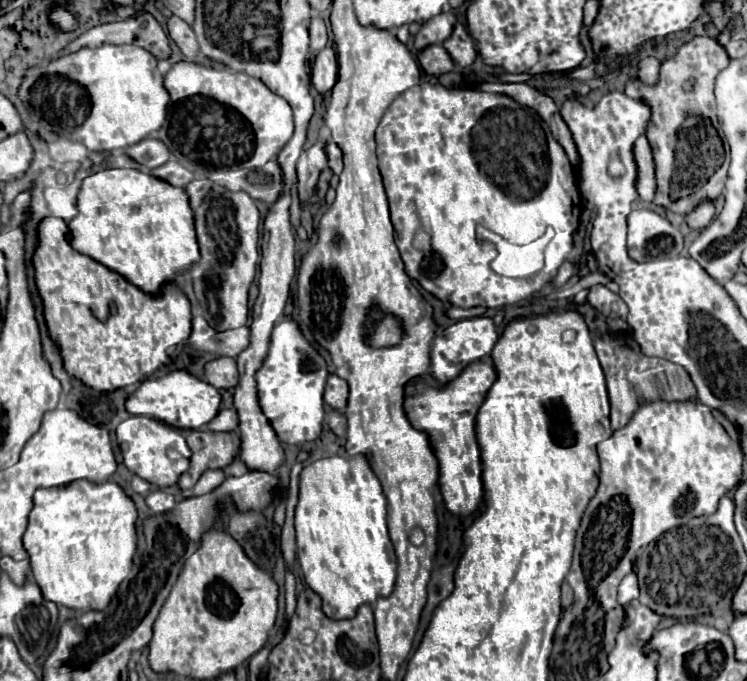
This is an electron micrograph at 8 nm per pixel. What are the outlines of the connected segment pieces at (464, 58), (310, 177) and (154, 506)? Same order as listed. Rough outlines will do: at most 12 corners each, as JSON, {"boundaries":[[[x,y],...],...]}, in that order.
{"boundaries":[[[456,22],[444,48],[460,66],[476,60],[474,40]],[[324,142],[300,154],[296,164],[300,202],[312,196],[328,164]],[[154,490],[146,496],[152,512],[172,510],[176,500],[168,492]]]}

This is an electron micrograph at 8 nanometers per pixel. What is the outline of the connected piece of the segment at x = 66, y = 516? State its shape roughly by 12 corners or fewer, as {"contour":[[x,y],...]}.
{"contour":[[116,482],[40,488],[24,548],[42,596],[100,610],[136,552]]}

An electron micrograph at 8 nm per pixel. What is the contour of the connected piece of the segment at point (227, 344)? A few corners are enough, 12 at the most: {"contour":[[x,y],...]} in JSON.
{"contour":[[194,316],[188,346],[236,358],[248,346],[248,326],[216,332]]}

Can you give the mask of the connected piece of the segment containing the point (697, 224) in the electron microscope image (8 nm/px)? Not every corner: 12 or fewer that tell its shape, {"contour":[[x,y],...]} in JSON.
{"contour":[[712,202],[698,204],[684,216],[688,228],[702,230],[716,214]]}

